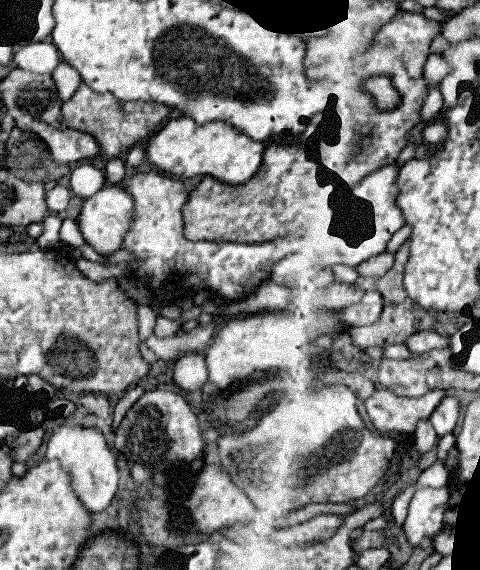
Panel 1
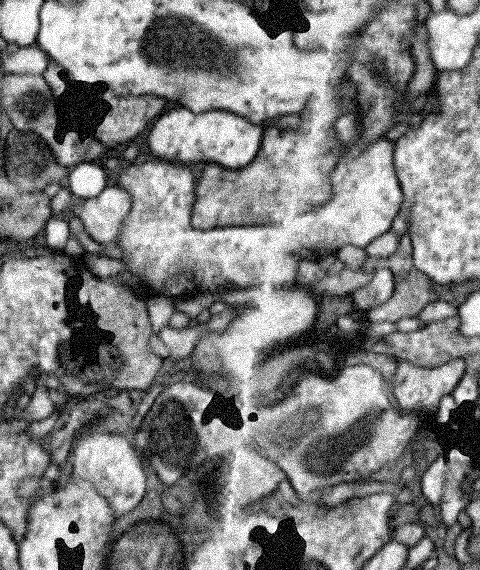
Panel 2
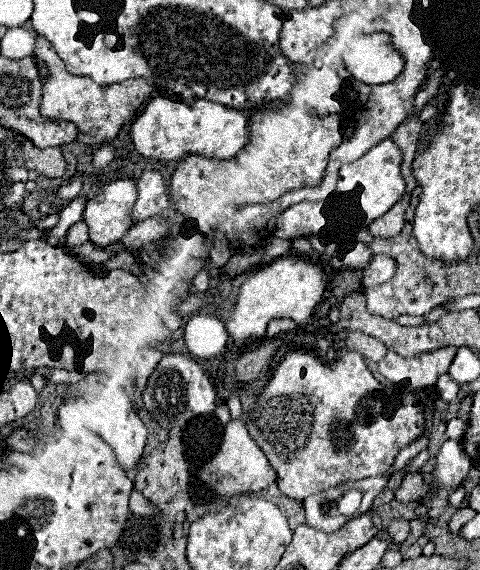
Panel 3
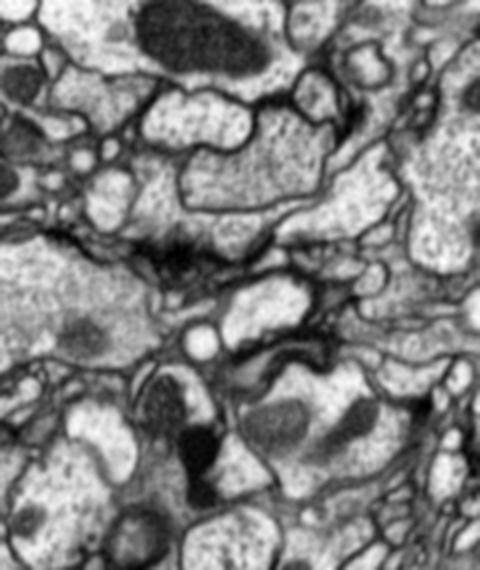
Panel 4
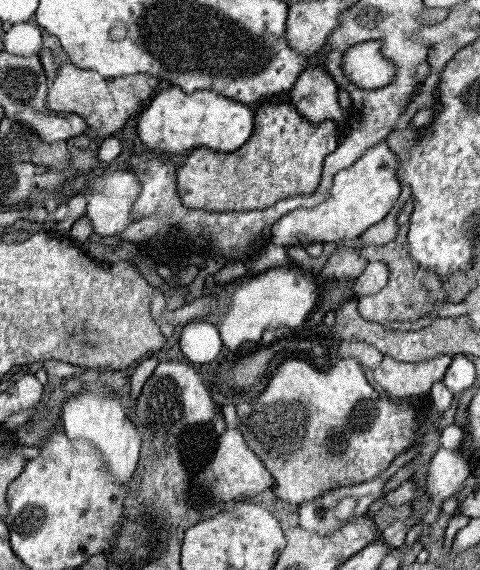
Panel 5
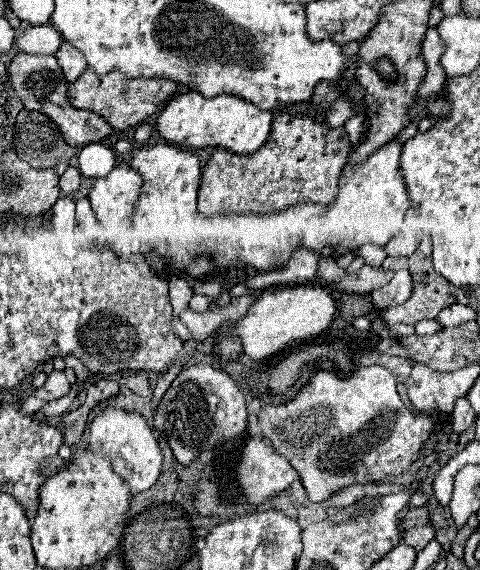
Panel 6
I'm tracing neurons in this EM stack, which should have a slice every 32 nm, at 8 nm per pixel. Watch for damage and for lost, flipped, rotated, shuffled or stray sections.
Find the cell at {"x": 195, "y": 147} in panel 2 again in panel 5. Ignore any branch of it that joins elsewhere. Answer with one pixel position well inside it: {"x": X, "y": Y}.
{"x": 174, "y": 122}

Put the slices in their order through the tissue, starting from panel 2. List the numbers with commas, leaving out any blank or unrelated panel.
2, 6, 1, 4, 5, 3

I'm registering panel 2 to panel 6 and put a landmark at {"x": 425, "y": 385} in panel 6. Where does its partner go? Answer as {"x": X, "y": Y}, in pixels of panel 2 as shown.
{"x": 411, "y": 382}

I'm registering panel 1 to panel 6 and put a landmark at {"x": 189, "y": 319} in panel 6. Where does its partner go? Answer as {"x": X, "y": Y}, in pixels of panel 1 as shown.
{"x": 153, "y": 344}

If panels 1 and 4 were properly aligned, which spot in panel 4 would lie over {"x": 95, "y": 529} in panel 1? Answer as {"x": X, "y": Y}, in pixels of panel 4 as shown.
{"x": 120, "y": 506}

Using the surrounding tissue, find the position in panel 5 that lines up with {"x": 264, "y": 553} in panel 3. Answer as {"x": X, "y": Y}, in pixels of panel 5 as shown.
{"x": 259, "y": 559}

